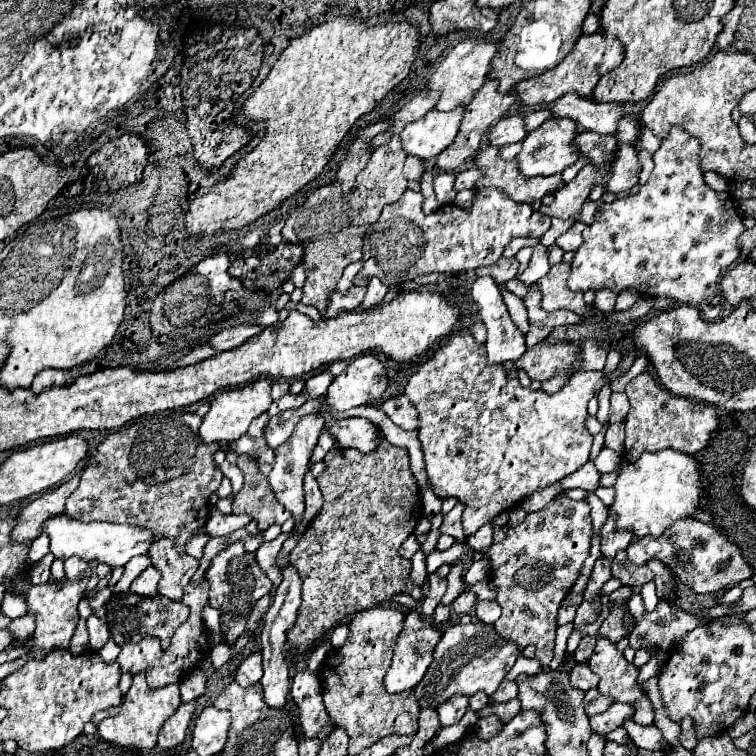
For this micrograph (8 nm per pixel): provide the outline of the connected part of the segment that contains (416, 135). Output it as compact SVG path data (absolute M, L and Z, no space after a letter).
M461 105L447 113L431 109L423 119L409 123L401 131L405 153L417 155L419 159L435 159L443 149L447 149L455 141L461 119Z

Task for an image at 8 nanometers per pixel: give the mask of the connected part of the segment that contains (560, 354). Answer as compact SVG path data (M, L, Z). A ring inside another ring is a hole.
M537 343L531 351L527 351L515 365L517 369L525 369L525 373L535 381L547 381L557 373L571 373L571 367L579 355L581 347L575 343Z

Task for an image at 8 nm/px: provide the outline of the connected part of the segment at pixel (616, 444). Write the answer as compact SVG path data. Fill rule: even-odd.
M615 423L615 425L609 425L607 427L607 433L605 433L605 447L617 451L619 455L625 453L625 447L623 447L623 441L625 441L625 429L621 423Z

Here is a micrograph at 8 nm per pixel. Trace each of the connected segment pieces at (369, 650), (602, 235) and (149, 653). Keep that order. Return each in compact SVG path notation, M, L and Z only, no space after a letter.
M393 607L359 611L349 621L347 643L329 651L317 671L327 713L333 715L333 721L345 727L351 737L349 755L357 755L361 749L371 747L387 735L415 735L419 729L419 701L413 691L389 694L383 685L403 619L405 615Z
M673 129L667 139L663 139L659 151L653 155L655 169L639 193L625 199L617 199L611 205L597 207L595 221L583 231L583 245L577 249L571 263L569 287L573 291L599 291L609 289L621 293L625 289L635 289L641 295L671 297L683 305L693 305L701 311L705 321L715 321L723 311L719 281L723 273L739 259L737 239L745 231L743 219L735 209L731 193L719 193L705 185L703 171L699 169L699 149L697 137L681 129Z
M203 579L203 583L199 587L187 585L185 587L185 597L183 603L191 609L189 619L183 623L183 627L177 631L177 635L173 635L171 647L164 651L160 640L157 638L147 637L138 643L125 643L121 647L121 653L117 657L117 663L121 667L121 673L145 673L147 675L147 683L149 687L157 689L157 687L165 687L169 683L181 683L201 661L201 657L205 657L211 649L207 649L207 629L203 625L201 619L201 611L207 605L207 583Z

